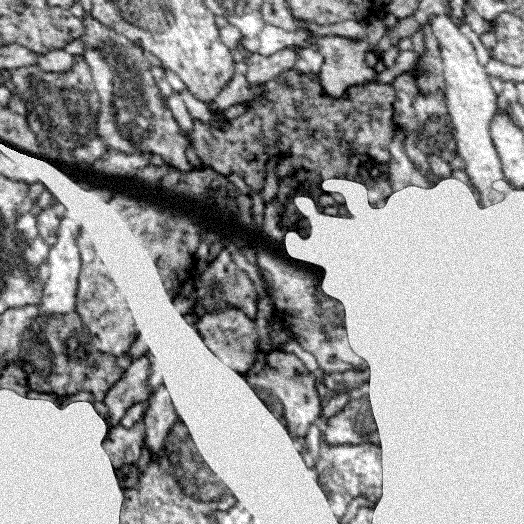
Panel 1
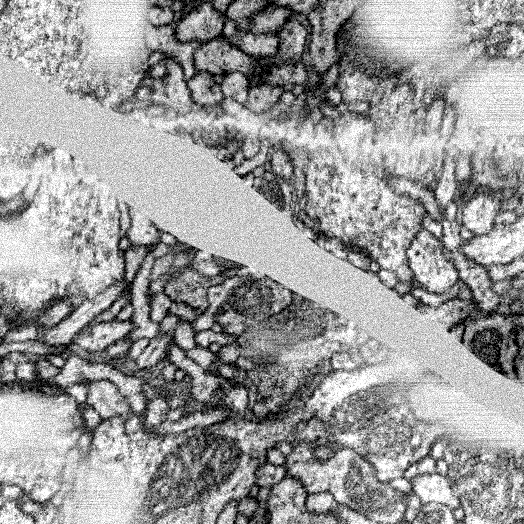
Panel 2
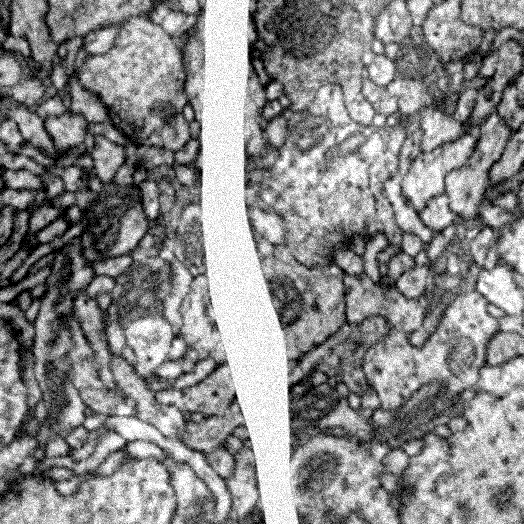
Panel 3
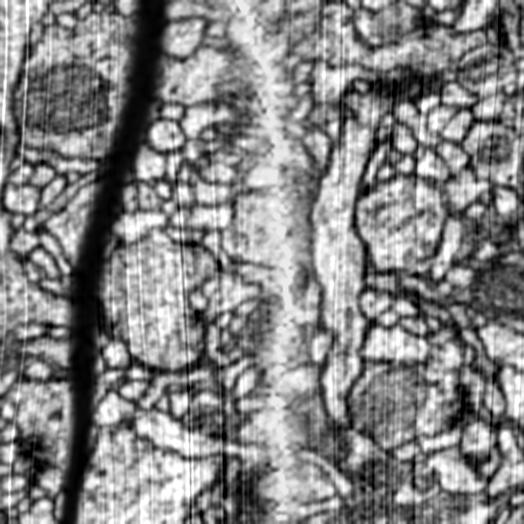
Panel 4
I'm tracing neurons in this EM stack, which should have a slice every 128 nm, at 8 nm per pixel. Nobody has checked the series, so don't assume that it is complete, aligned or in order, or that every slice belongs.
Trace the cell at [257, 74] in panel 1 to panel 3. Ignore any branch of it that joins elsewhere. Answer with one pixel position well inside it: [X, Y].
[343, 356]

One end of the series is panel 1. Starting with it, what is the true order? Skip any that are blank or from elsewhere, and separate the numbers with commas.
1, 3, 2, 4

